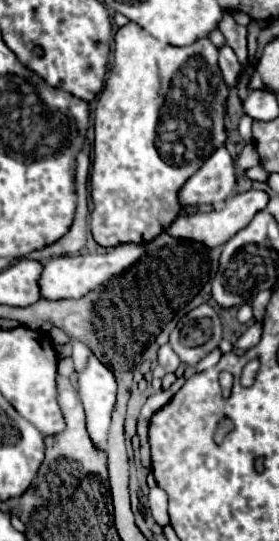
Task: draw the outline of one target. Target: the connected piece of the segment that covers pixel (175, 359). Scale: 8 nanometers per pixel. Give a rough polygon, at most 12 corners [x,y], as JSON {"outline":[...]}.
{"outline":[[169,344],[159,348],[159,364],[175,372],[181,364]]}

